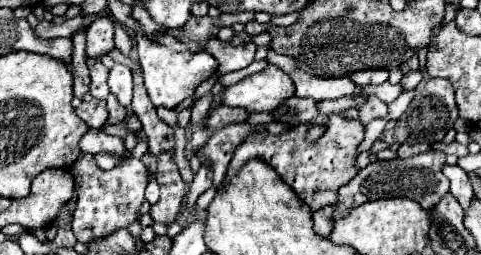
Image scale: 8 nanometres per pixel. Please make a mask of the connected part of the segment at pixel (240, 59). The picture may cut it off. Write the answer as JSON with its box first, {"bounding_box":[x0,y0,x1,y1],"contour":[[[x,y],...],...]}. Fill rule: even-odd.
{"bounding_box":[206,39,254,75],"contour":[[[212,39],[206,45],[206,51],[218,61],[218,75],[224,75],[228,71],[236,71],[242,67],[248,67],[254,61],[254,43],[246,45],[232,45],[232,43],[222,43],[220,39]]]}

